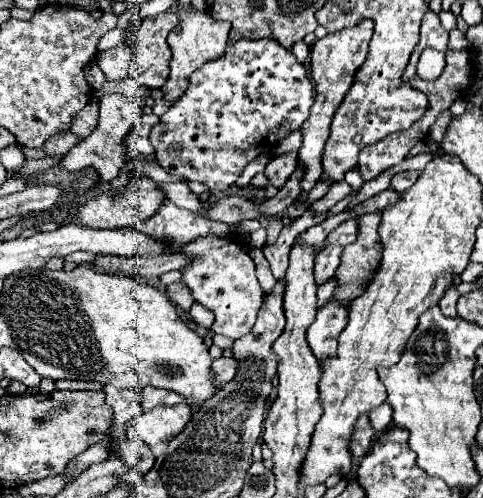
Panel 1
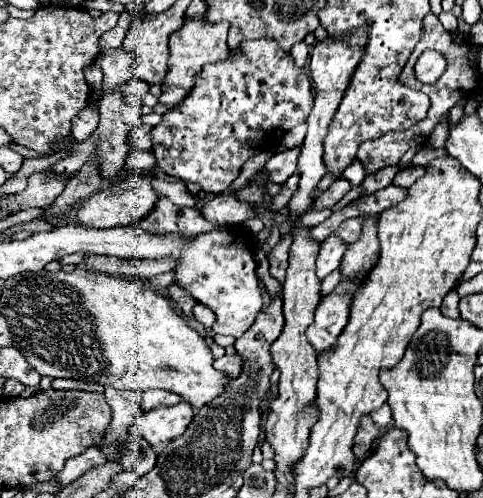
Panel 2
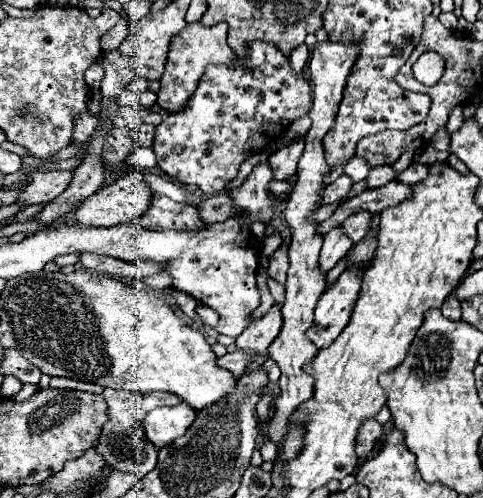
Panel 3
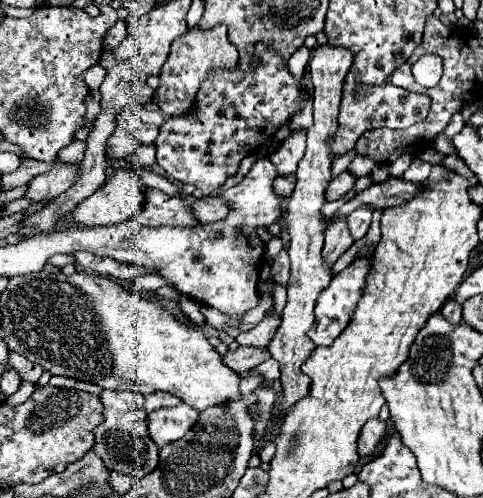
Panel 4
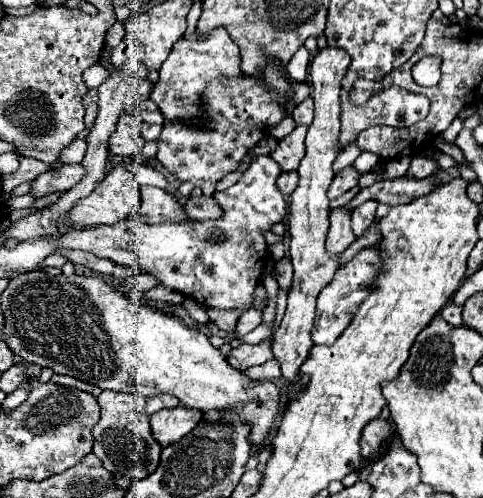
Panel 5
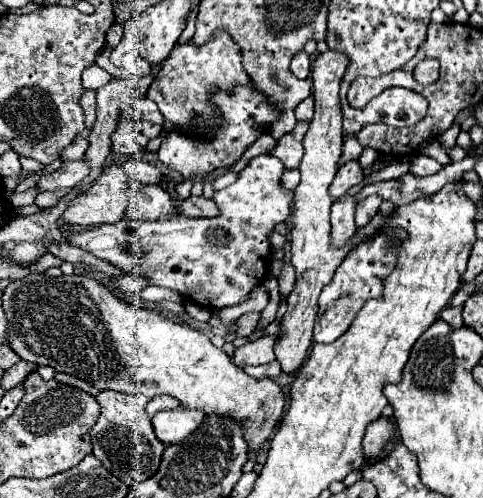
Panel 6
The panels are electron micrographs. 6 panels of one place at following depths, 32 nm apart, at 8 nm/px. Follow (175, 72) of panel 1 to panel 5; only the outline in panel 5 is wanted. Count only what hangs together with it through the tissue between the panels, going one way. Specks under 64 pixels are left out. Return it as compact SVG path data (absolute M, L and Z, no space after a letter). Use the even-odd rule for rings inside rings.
M224 28L212 30L204 40L198 40L196 34L190 38L180 38L166 62L160 68L158 82L152 86L150 100L154 100L162 112L162 116L170 122L184 122L190 126L204 126L206 122L206 112L202 104L202 92L210 80L232 80L232 78L242 78L242 68L240 68L240 56L238 56L238 46L232 42L228 32Z

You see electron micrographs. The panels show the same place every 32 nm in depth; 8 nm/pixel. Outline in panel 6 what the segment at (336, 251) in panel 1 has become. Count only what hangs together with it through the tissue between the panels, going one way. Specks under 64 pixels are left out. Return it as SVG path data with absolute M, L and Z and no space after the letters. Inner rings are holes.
M356 194L342 196L332 204L332 240L334 242L348 242L352 234L356 232L354 224L354 212L356 212Z

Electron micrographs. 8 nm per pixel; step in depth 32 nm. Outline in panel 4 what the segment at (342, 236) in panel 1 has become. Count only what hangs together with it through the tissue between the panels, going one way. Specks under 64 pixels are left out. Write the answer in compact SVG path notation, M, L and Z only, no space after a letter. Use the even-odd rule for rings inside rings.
M364 204L348 216L348 224L350 224L350 232L352 232L354 240L360 240L368 232L370 222L372 222L372 212L374 212L374 208Z

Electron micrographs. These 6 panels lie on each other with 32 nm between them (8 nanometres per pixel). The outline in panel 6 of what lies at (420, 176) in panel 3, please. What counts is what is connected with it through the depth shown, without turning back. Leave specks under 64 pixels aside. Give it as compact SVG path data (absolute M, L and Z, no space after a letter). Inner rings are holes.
M414 156L412 158L412 166L410 172L416 176L430 176L442 170L442 164L436 162L434 158L422 158L422 156Z

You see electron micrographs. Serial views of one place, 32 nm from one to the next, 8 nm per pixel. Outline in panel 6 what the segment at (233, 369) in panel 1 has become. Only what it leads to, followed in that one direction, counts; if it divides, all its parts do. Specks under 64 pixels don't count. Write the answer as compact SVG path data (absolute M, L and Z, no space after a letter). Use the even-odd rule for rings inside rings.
M278 334L276 336L262 336L256 342L236 348L236 354L232 356L232 360L236 360L236 364L240 364L240 366L274 362L276 360L276 354L274 354L276 342L278 342Z

